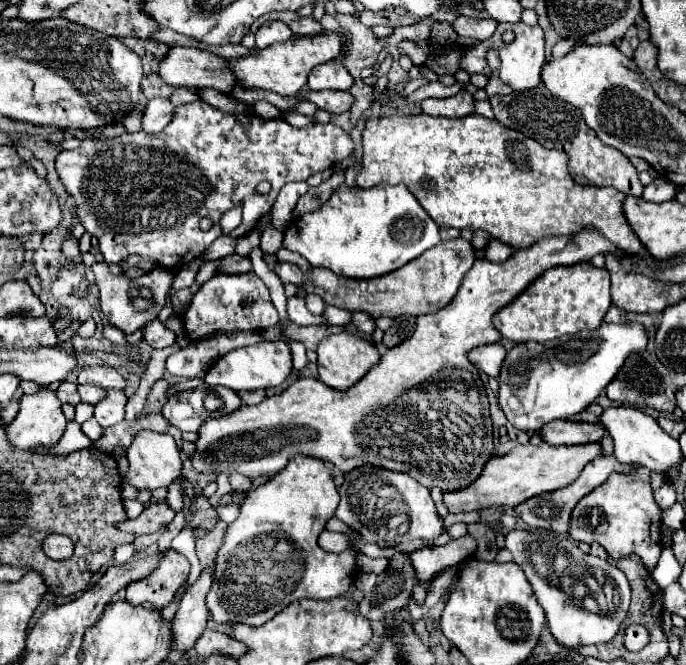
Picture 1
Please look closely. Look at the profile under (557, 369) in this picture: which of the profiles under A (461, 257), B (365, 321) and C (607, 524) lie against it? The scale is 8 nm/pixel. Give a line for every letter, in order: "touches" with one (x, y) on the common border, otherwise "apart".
A: apart
B: apart
C: apart

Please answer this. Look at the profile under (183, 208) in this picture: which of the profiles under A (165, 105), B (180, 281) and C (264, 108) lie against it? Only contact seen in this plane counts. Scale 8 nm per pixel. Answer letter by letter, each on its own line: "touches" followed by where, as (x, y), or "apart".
A: touches (163, 128)
B: touches (190, 263)
C: touches (263, 117)

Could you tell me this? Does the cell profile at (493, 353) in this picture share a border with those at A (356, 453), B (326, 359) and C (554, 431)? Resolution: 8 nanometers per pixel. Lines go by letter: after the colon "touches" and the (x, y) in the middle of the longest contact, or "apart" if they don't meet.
A: touches (476, 347)
B: apart
C: apart

